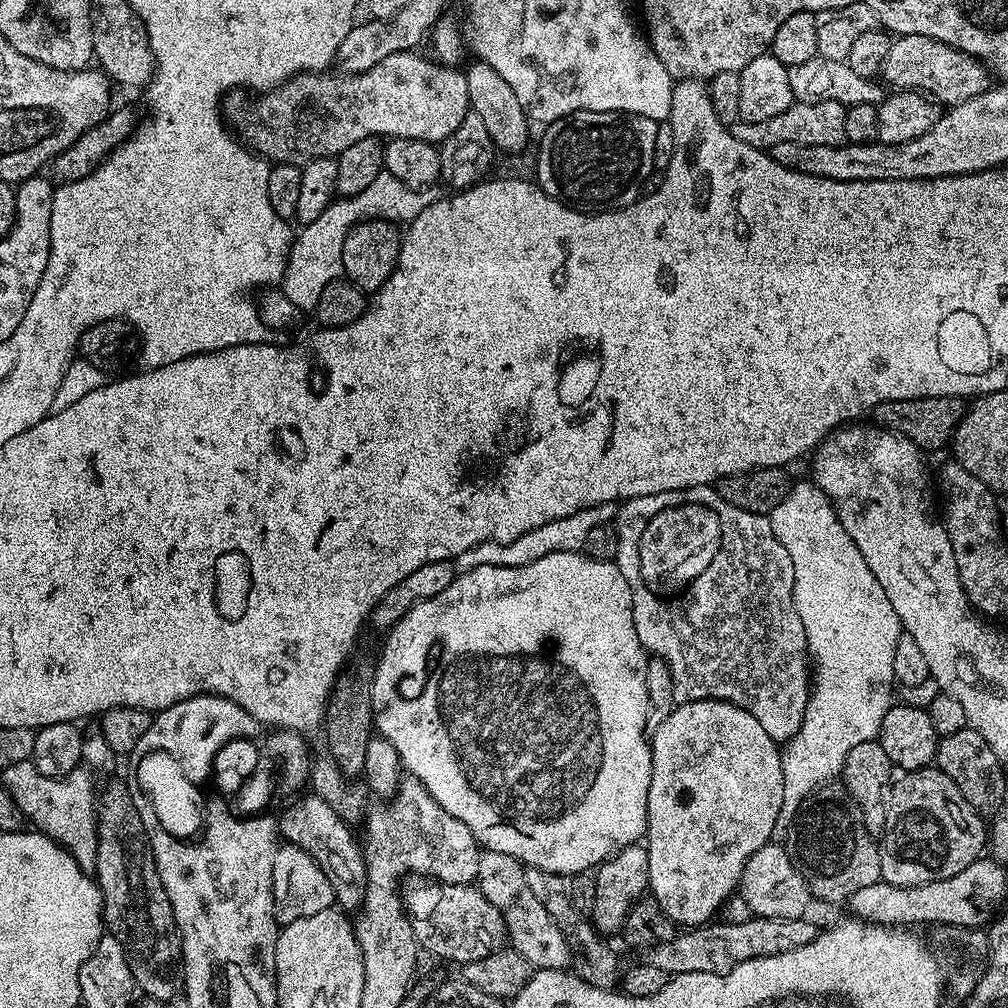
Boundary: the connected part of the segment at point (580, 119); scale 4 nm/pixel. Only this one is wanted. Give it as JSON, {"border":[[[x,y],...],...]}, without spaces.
{"border":[[[575,112],[547,125],[536,152],[535,183],[546,194],[580,212],[616,212],[639,200],[648,175],[654,170],[654,138],[657,121],[629,112]]]}

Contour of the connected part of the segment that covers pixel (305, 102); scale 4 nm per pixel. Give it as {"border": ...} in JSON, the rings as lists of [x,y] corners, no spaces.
{"border":[[[416,50],[390,54],[390,58],[382,58],[378,66],[370,66],[370,70],[353,76],[324,76],[328,74],[316,70],[302,72],[299,76],[291,76],[279,88],[270,88],[257,95],[253,104],[253,97],[247,91],[233,90],[223,97],[222,115],[231,131],[253,152],[277,164],[303,166],[323,156],[335,158],[342,150],[354,146],[354,142],[373,138],[414,138],[439,145],[450,138],[458,126],[462,126],[462,118],[466,118],[470,110],[468,87],[464,72],[459,67],[445,66],[435,59],[427,60],[420,54]]]}

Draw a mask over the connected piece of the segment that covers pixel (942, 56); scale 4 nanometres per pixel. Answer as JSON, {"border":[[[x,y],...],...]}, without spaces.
{"border":[[[922,34],[896,36],[893,39],[882,76],[893,84],[893,89],[923,92],[940,106],[961,104],[981,96],[990,87],[990,73],[976,57]]]}

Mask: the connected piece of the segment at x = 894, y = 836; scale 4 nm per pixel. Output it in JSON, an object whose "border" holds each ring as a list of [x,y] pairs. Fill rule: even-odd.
{"border":[[[935,766],[904,772],[893,783],[888,817],[880,850],[880,879],[894,886],[922,886],[942,878],[954,878],[970,862],[981,859],[986,848],[986,824],[962,798],[962,790]]]}

